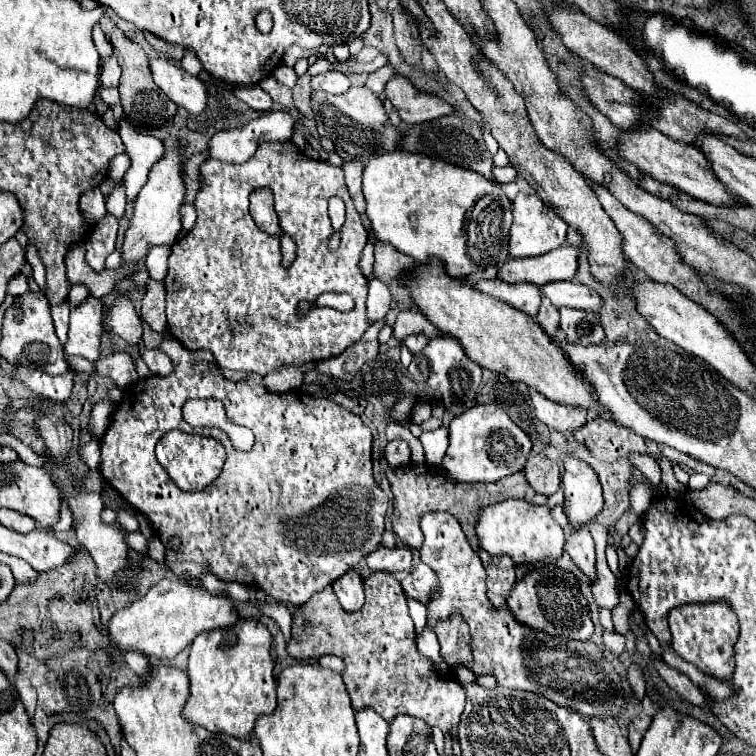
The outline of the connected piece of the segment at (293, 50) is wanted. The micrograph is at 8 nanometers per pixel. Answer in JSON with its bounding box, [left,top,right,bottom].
[283,46,309,68]

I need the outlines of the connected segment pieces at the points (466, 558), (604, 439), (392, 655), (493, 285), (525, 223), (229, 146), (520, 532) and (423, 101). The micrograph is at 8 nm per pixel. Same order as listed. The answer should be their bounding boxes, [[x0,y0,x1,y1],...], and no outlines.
[[419,512,549,694],[573,416,647,462],[289,572,467,732],[473,278,541,318],[509,194,567,258],[207,110,295,164],[475,489,564,566],[385,76,453,124]]

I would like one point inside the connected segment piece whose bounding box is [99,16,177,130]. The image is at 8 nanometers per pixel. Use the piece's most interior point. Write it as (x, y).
(145, 106)

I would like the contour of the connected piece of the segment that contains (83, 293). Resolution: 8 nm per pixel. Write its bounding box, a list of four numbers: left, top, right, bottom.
[67,286,89,308]

